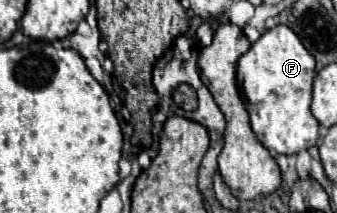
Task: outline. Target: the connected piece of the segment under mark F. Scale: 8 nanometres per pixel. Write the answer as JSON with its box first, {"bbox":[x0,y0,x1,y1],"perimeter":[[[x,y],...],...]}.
{"bbox":[236,25,320,155],"perimeter":[[[276,25],[274,29],[266,31],[238,59],[236,73],[242,77],[252,129],[266,149],[282,155],[294,155],[316,145],[320,123],[310,113],[316,61],[294,31],[290,31],[290,27]]]}

